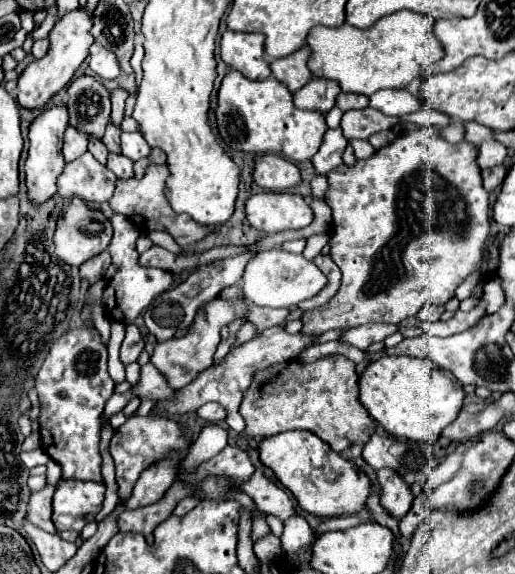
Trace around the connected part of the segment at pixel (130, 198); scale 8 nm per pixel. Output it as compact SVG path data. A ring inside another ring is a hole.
M166 163L162 165L148 165L146 173L142 179L126 179L126 181L118 181L116 185L116 191L114 195L110 197L110 207L112 211L116 213L122 213L122 215L130 215L134 219L134 223L138 223L142 227L142 231L166 231L170 233L176 243L180 247L188 247L200 239L204 239L208 233L212 233L216 227L214 225L196 225L194 219L190 219L188 215L178 215L178 213L172 213L172 207L164 195L164 187L166 187L166 179L170 177L170 171L166 167Z

